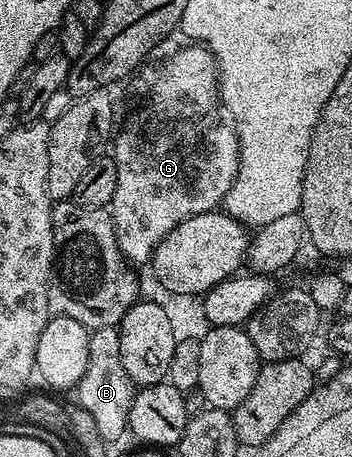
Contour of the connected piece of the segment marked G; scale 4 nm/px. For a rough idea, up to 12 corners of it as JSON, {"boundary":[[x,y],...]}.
{"boundary":[[204,44],[150,68],[118,142],[130,264],[218,209],[237,130]]}

